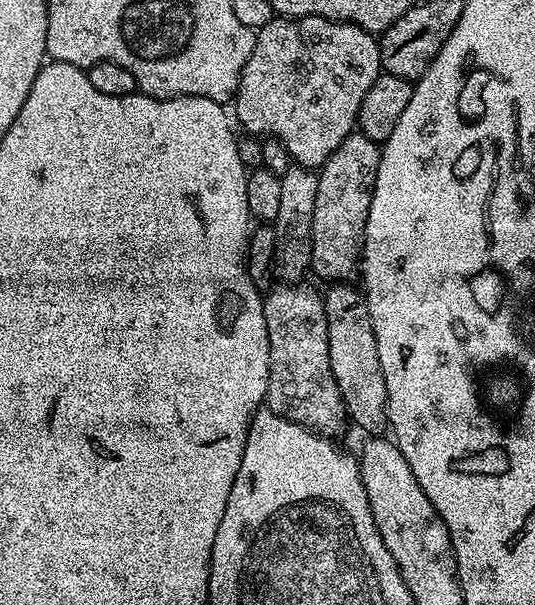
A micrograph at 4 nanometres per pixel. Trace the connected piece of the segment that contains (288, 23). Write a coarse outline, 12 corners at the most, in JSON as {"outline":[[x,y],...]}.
{"outline":[[350,21],[257,30],[232,113],[317,170],[383,72]]}

